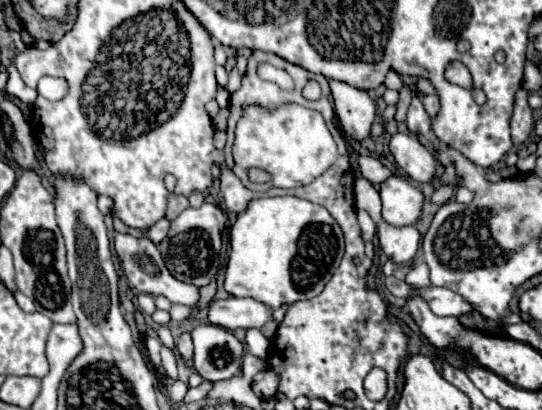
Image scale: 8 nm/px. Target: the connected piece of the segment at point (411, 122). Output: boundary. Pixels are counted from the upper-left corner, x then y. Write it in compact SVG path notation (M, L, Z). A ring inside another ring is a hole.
M414 94L412 96L412 102L410 102L410 108L408 108L408 128L412 134L426 134L430 132L430 124L432 124L432 118L428 116L428 112L424 110L422 106L422 100Z

